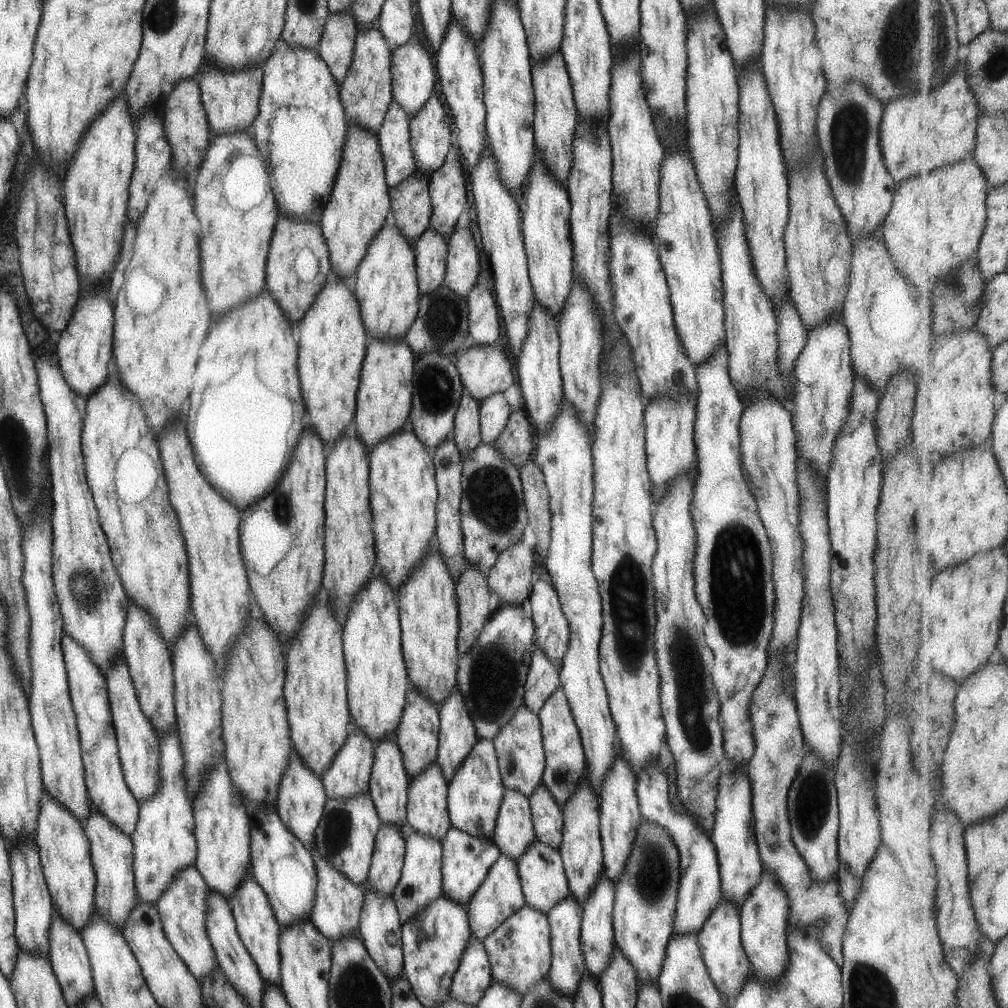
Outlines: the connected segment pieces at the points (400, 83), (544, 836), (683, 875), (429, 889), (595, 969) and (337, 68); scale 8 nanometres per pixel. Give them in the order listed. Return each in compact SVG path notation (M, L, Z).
M414 38L390 55L391 96L410 117L421 110L435 86L431 57L429 50Z
M543 783L533 790L528 803L536 839L541 844L547 844L549 848L558 850L561 844L561 828L563 828L561 809Z
M649 764L636 776L636 797L640 818L665 828L679 852L679 886L669 940L677 934L689 934L689 932L697 934L703 922L707 920L707 916L711 914L711 910L722 899L715 847L710 841L710 836L707 836L703 828L697 824L695 816L689 816L685 811L675 812L667 796L649 796Z
M409 830L404 837L404 853L399 880L391 892L401 924L421 912L427 904L442 895L441 886L441 843L431 836Z
M603 875L599 876L599 880L595 882L595 886L591 888L587 902L581 906L580 912L580 945L583 962L585 965L585 973L591 978L595 978L599 982L599 974L603 974L603 970L609 964L611 952L614 947L614 936L612 927L612 906L613 906L614 888L611 880L607 880Z
M349 10L328 14L315 51L325 62L337 86L343 82L347 74L356 34L355 20Z

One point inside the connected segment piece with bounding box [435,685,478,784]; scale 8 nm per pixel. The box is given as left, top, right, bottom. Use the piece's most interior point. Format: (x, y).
(456, 736)

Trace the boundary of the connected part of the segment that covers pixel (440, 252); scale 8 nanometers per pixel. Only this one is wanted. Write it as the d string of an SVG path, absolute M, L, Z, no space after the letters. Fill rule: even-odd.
M429 228L412 243L419 294L429 294L442 285L445 274L447 243Z

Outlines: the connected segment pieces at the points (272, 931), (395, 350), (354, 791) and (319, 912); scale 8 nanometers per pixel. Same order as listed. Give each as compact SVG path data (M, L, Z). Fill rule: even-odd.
M250 871L245 872L245 876L239 880L235 892L231 894L231 898L227 900L232 912L235 928L245 950L249 953L249 956L255 962L255 966L259 971L260 977L267 984L279 983L279 924L273 916L273 910L267 902L267 896L263 894L263 890L259 888L259 884L253 880L253 875Z
M372 338L360 368L354 408L355 432L365 450L371 450L383 438L405 428L408 423L412 397L414 356L407 343L401 340Z
M349 726L345 744L320 776L326 798L343 800L369 792L374 745L365 732Z
M313 845L310 850L317 874L317 888L315 888L315 898L313 898L313 908L311 908L310 921L327 940L337 942L347 936L359 936L357 930L361 906L363 906L363 890L360 886L355 886L349 882L341 872L337 872Z

